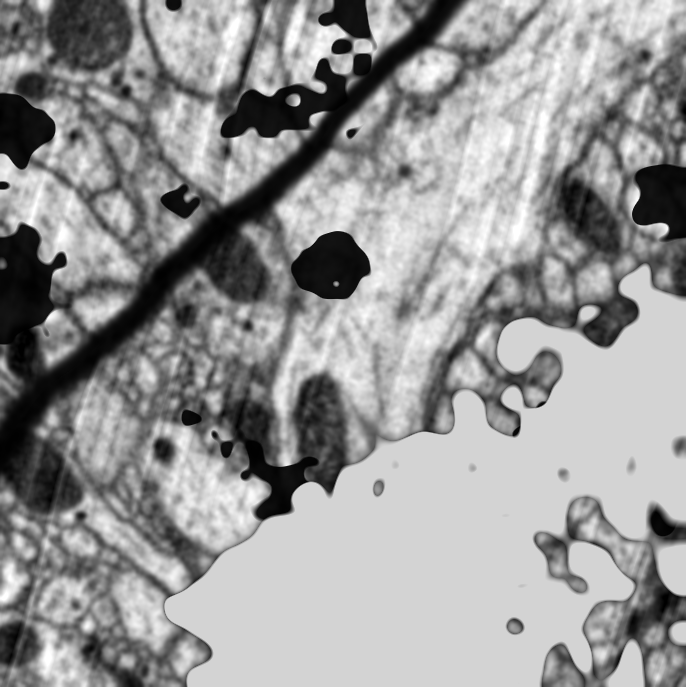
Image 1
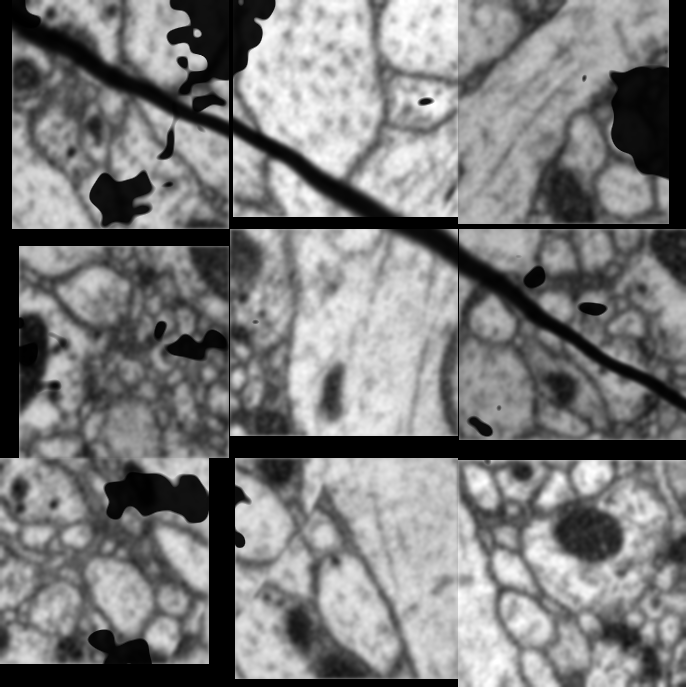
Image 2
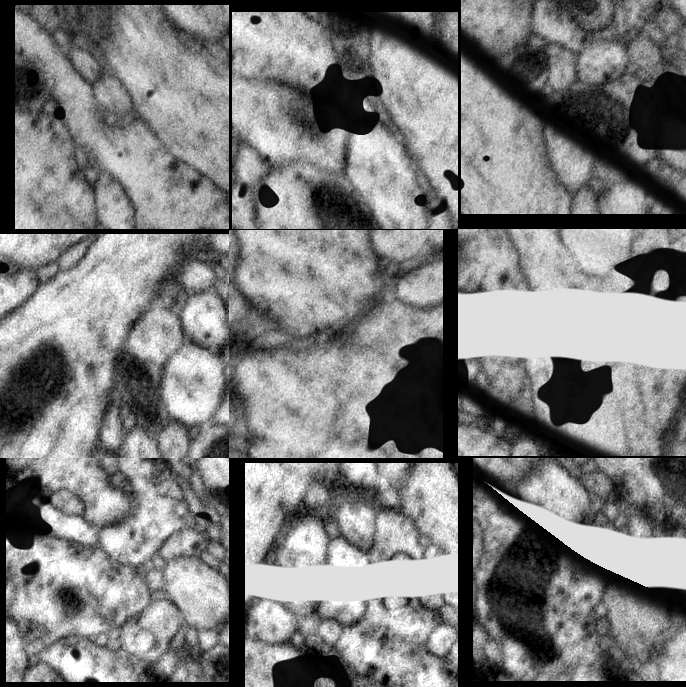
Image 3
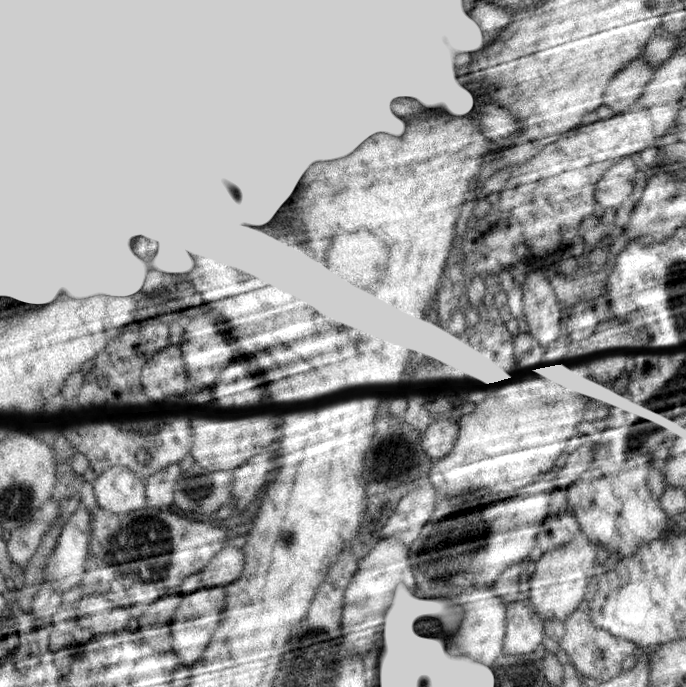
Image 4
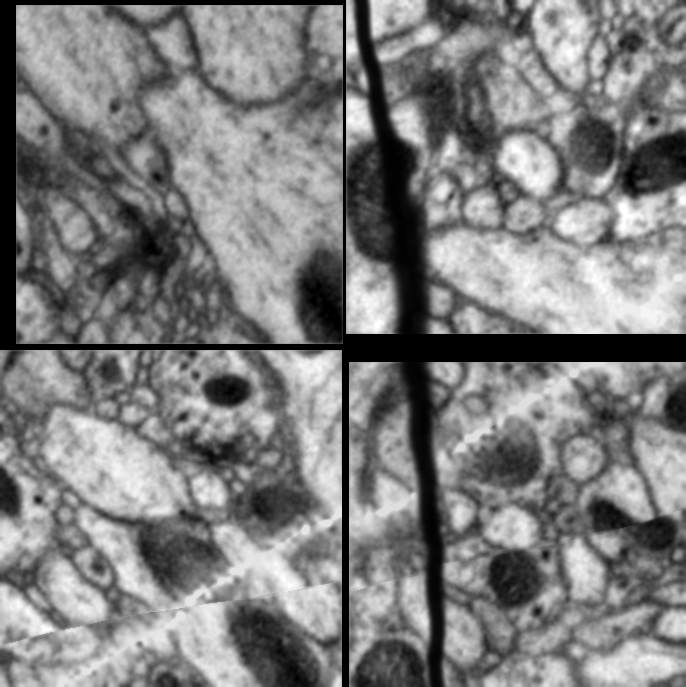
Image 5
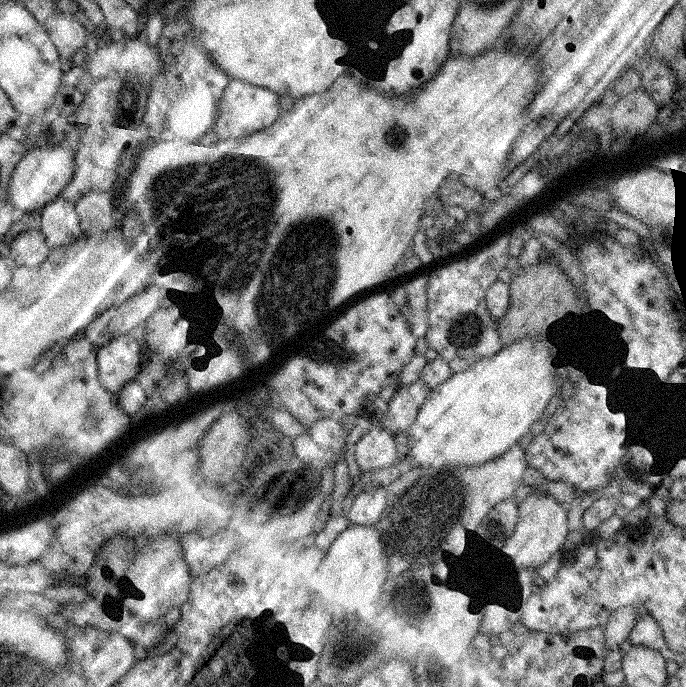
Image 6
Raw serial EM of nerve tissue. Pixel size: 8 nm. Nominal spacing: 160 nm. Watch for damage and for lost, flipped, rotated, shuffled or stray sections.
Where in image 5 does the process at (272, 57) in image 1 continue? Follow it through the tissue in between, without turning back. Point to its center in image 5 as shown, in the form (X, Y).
(172, 40)

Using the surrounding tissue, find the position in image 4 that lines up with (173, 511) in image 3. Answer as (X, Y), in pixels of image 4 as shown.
(573, 504)

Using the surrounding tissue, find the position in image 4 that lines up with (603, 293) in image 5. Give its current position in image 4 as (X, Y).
(23, 318)

